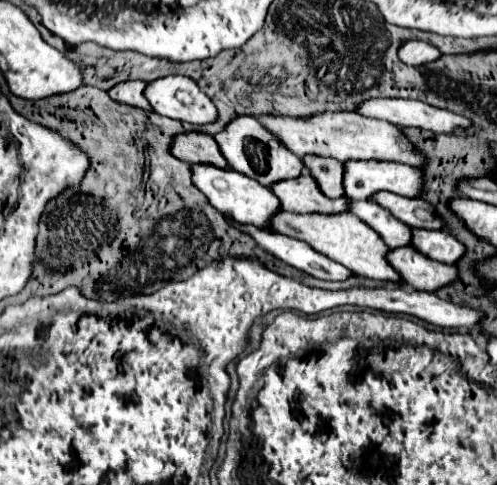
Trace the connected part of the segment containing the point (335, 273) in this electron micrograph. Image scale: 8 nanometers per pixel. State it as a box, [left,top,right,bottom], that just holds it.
[223,214,353,280]

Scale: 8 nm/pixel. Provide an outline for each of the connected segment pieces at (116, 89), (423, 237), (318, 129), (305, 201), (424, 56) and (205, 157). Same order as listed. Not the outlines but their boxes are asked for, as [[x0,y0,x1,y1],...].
[[107,80,151,110],[411,228,465,264],[251,112,423,166],[269,174,347,214],[399,40,441,66],[171,132,229,166]]

